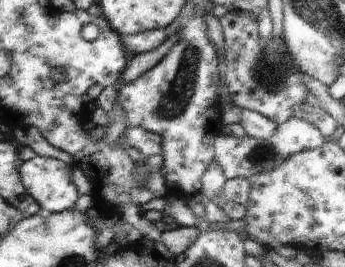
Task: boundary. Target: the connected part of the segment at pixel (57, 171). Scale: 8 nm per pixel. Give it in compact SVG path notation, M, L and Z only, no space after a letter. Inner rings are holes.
M37 155L22 162L18 174L25 192L47 214L74 209L79 194L74 186L72 166Z

